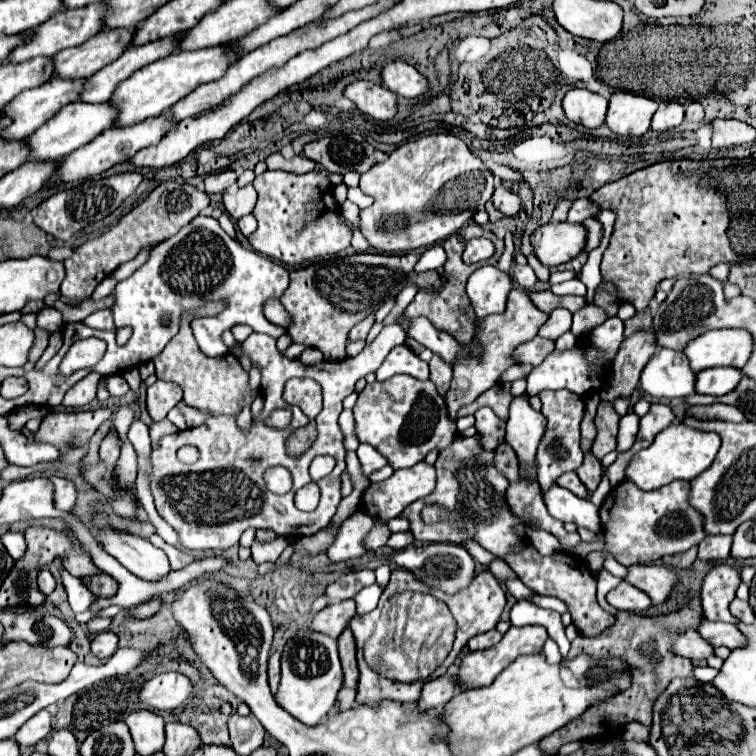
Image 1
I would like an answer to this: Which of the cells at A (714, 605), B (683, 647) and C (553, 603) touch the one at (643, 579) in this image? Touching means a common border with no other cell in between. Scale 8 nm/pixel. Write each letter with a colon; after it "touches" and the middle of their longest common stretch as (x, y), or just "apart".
A: apart
B: apart
C: apart

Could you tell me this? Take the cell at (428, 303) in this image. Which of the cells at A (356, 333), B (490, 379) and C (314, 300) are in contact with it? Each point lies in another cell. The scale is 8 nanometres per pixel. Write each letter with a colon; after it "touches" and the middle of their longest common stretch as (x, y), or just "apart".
A: apart
B: touches (474, 329)
C: touches (434, 291)

